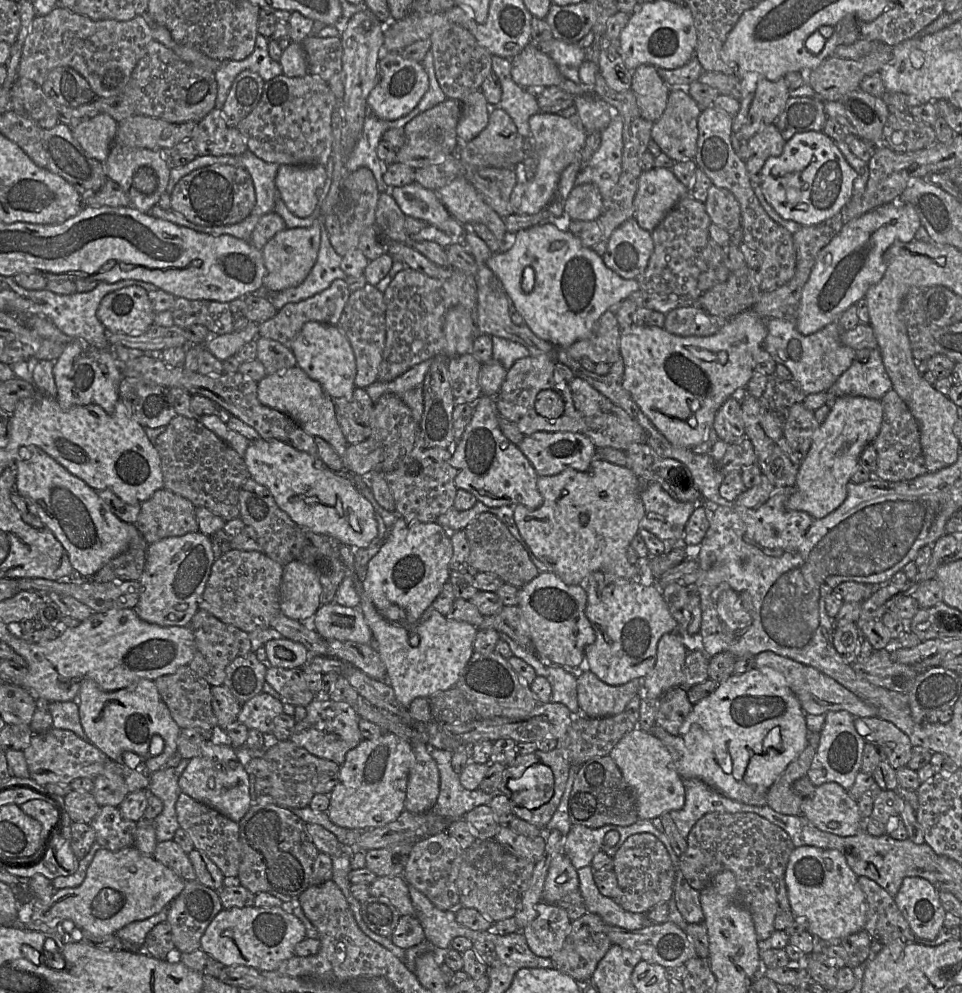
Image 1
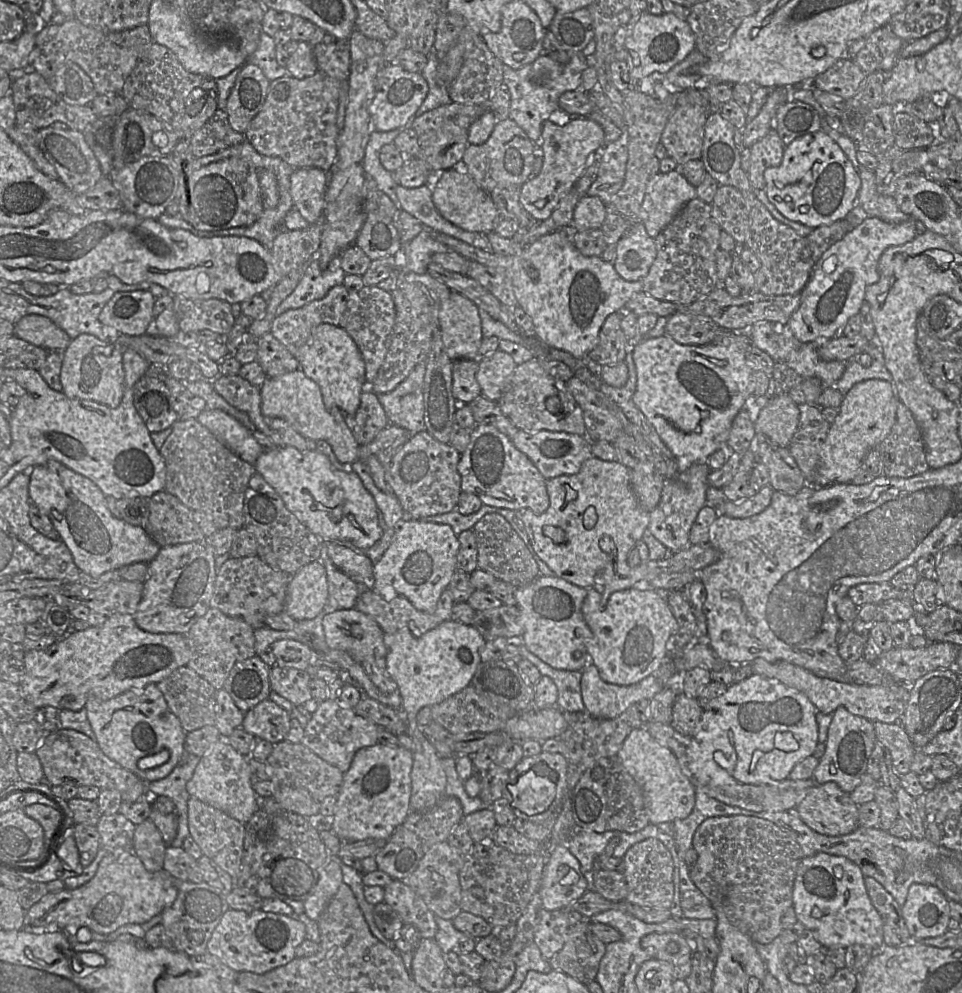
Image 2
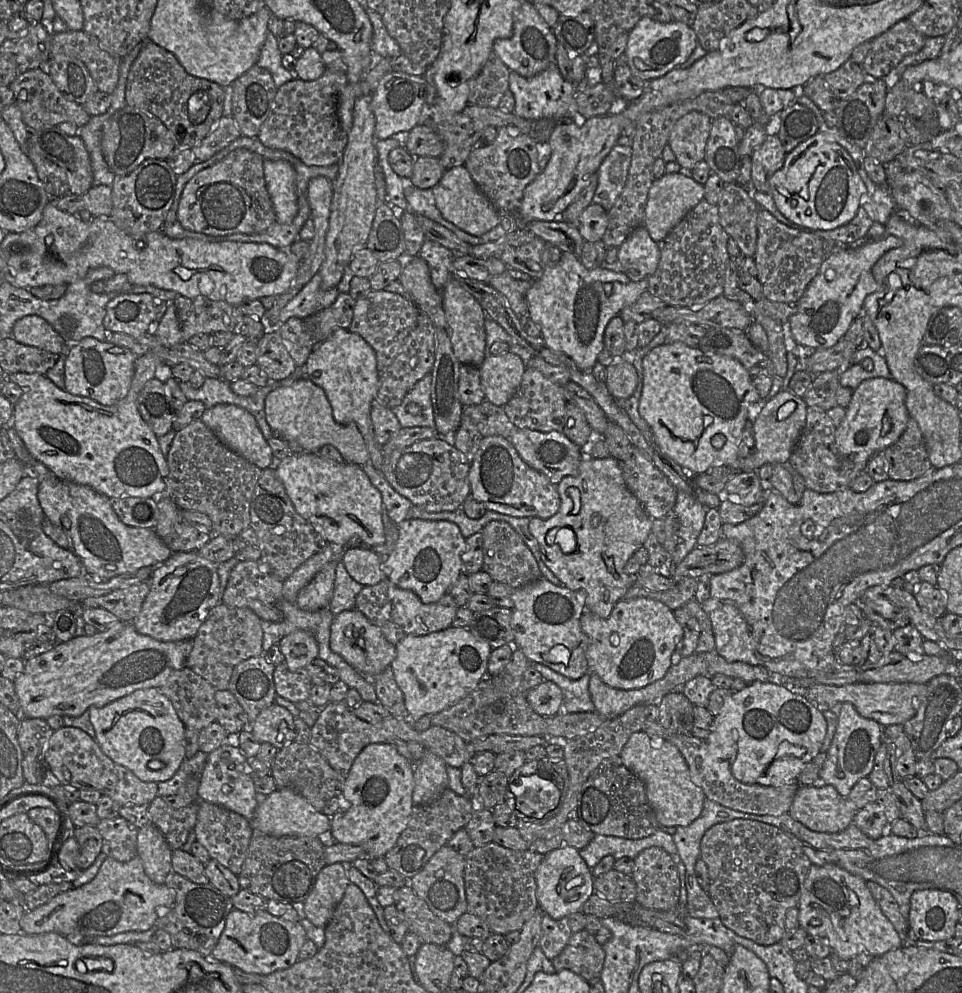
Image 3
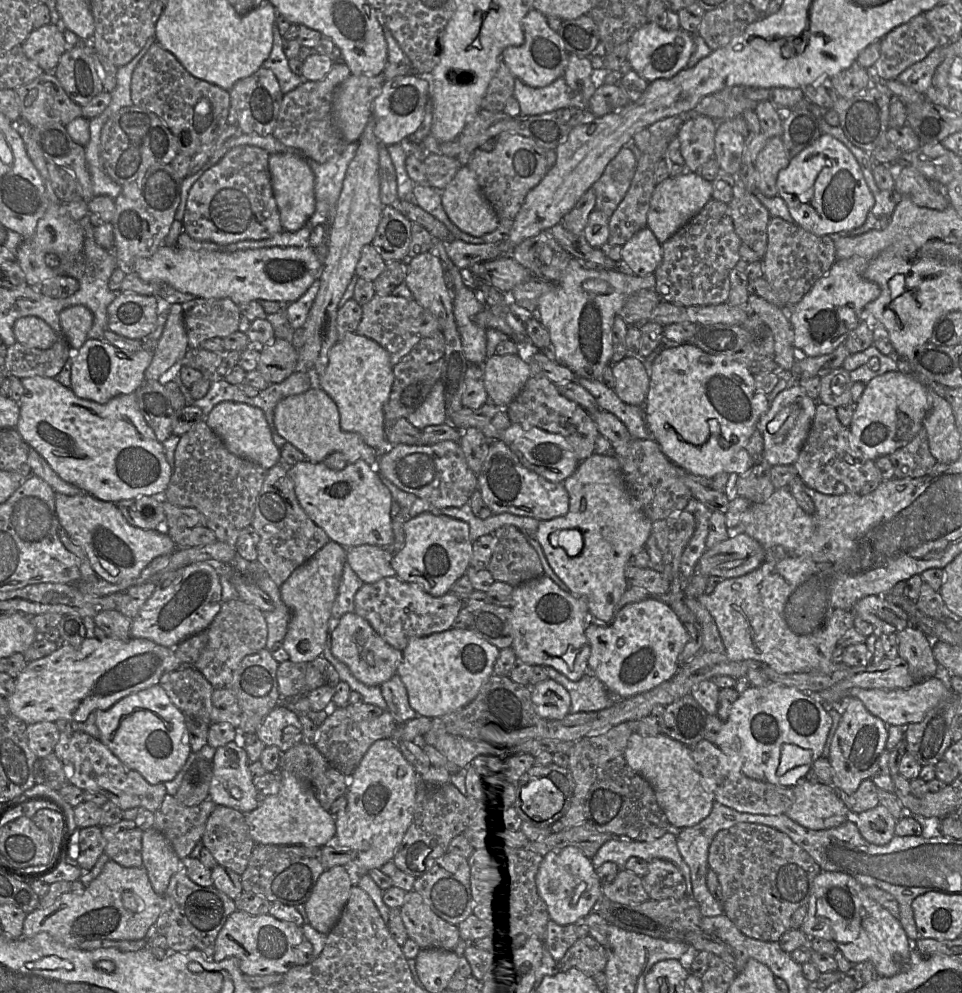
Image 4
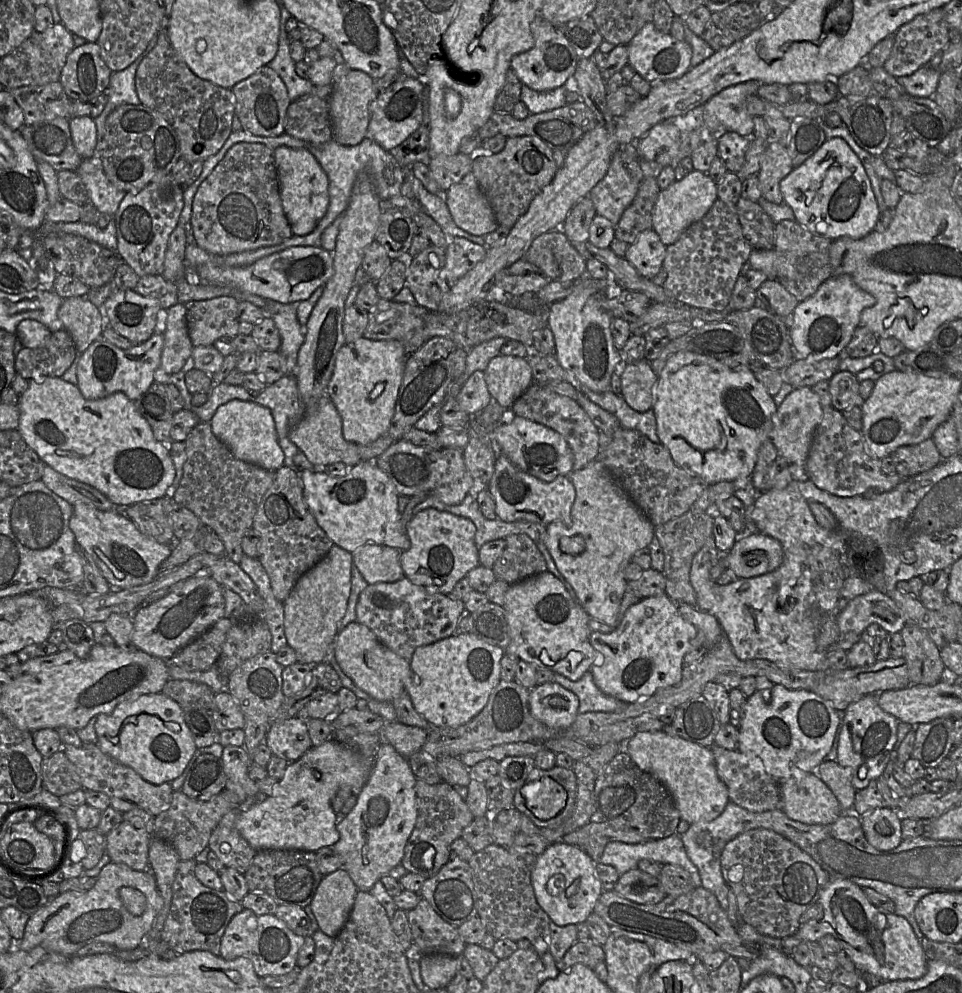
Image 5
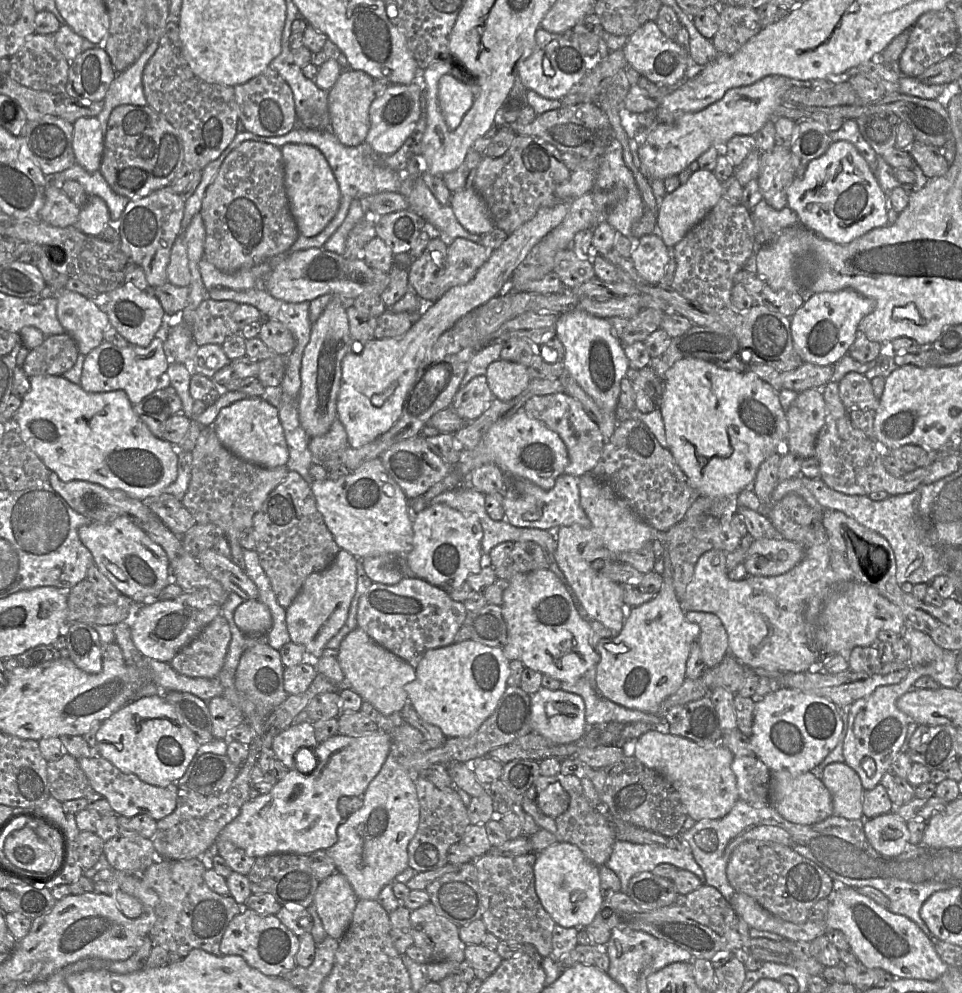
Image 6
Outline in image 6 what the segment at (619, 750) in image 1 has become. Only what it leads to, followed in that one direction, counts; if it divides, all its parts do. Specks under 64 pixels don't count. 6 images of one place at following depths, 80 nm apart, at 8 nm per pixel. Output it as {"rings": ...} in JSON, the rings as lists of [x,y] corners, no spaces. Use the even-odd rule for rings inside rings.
{"rings":[[[649,730],[635,740],[634,754],[647,767],[664,775],[678,792],[688,817],[695,821],[720,819],[739,800],[731,769],[733,753],[722,744],[701,745],[685,737]]]}

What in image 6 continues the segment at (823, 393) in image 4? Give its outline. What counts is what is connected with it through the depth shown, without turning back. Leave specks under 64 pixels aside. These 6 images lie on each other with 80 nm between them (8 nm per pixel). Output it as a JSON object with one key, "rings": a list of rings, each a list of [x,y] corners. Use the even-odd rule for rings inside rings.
{"rings":[[[856,372],[847,373],[838,382],[839,396],[844,406],[849,409],[873,410],[879,406],[871,381],[865,375]]]}

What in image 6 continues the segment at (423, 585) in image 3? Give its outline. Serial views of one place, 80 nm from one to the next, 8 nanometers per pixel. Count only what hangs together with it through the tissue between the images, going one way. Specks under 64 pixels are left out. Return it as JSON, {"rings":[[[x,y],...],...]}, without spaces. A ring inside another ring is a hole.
{"rings":[[[445,504],[428,505],[416,513],[412,522],[414,547],[406,555],[410,569],[415,577],[445,590],[448,594],[467,581],[471,574],[480,572],[481,567],[481,540],[483,529],[475,514],[466,514]]]}

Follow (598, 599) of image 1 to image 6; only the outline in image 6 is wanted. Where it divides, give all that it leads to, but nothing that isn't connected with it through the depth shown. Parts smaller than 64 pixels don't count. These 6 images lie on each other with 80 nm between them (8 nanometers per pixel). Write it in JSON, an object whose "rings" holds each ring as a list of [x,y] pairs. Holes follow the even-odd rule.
{"rings":[[[666,550],[662,576],[663,584],[659,593],[653,599],[631,608],[621,632],[615,637],[601,640],[596,646],[599,654],[599,662],[595,666],[598,693],[624,707],[652,714],[660,713],[663,701],[683,684],[691,646],[698,641],[700,635],[699,625],[688,621],[685,611],[680,606],[673,586],[673,571]]]}

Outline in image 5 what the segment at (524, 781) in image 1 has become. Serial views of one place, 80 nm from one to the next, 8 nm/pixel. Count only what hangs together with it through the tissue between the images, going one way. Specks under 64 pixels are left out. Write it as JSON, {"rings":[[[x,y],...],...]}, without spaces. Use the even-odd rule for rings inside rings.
{"rings":[[[549,777],[533,781],[526,780],[520,788],[528,809],[540,820],[558,815],[567,802],[567,791]]]}

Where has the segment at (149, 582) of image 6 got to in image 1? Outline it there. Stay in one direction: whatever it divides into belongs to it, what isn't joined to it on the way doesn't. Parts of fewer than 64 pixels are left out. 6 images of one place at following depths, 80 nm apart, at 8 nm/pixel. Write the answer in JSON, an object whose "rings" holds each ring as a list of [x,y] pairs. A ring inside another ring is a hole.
{"rings":[[[33,445],[20,448],[13,466],[17,472],[15,491],[32,503],[45,527],[64,547],[73,569],[82,577],[92,577],[140,535],[134,524],[121,521],[103,509],[97,491],[40,448]]]}

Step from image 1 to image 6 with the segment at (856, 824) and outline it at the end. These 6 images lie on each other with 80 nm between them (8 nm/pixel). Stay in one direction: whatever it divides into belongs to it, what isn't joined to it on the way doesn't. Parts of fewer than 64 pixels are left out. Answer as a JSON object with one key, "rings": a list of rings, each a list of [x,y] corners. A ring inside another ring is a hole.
{"rings":[[[787,770],[770,771],[769,805],[787,821],[801,825],[815,824],[833,815],[828,789],[810,771],[800,774],[792,774]]]}

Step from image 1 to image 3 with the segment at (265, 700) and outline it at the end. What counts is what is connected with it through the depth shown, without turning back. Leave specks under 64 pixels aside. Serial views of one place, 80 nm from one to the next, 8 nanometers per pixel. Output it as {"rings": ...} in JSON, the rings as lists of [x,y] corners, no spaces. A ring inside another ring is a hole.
{"rings":[[[273,703],[260,712],[250,732],[259,743],[269,743],[281,749],[295,740],[294,716]]]}

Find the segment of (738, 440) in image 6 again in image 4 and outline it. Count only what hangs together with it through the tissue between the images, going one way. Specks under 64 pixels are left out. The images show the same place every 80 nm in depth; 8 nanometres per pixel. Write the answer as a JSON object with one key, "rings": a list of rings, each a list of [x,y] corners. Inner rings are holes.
{"rings":[[[685,343],[663,349],[654,359],[649,377],[650,385],[644,402],[645,420],[654,440],[670,461],[688,473],[707,478],[723,472],[741,475],[754,466],[745,448],[770,403],[744,365],[709,355]]]}

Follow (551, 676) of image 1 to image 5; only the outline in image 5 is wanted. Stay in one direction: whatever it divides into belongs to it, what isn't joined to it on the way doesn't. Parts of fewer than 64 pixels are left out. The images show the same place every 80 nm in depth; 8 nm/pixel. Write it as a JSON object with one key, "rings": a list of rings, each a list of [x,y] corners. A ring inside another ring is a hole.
{"rings":[[[590,671],[585,672],[577,681],[554,673],[554,681],[573,692],[579,699],[579,713],[613,712],[623,707],[624,702],[602,692],[594,682]]]}

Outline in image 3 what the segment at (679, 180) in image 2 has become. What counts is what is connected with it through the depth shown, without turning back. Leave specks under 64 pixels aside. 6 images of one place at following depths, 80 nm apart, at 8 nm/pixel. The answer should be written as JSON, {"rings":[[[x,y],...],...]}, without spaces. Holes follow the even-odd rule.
{"rings":[[[689,173],[665,174],[654,180],[649,189],[642,226],[647,229],[651,238],[658,243],[703,199],[704,185],[697,183]]]}

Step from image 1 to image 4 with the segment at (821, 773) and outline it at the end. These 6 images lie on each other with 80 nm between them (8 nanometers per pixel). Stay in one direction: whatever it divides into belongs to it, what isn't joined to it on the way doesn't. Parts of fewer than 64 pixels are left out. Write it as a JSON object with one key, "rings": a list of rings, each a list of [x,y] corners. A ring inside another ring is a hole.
{"rings":[[[848,697],[848,705],[832,739],[828,758],[833,768],[833,783],[841,798],[852,795],[862,781],[874,775],[879,757],[886,749],[887,738],[888,726],[872,715],[859,699]]]}

